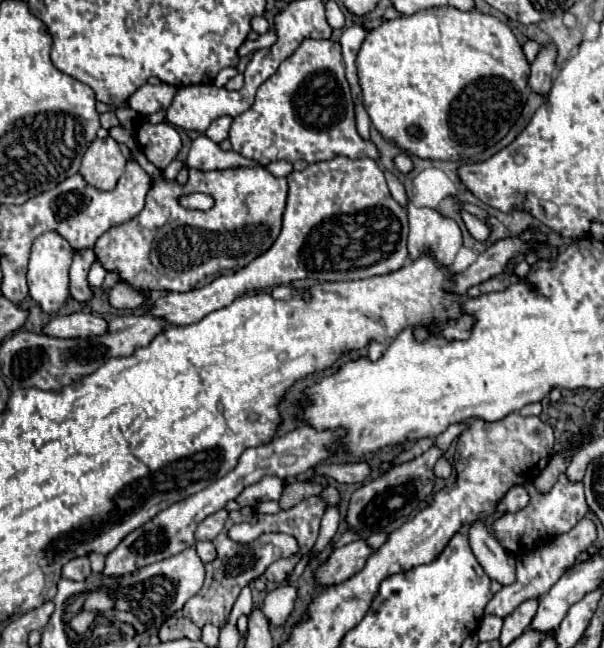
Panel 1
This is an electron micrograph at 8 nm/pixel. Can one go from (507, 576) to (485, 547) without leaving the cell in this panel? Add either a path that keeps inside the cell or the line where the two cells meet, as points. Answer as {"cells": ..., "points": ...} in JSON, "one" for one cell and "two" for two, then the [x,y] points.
{"cells":"one","points":[[493,562]]}

